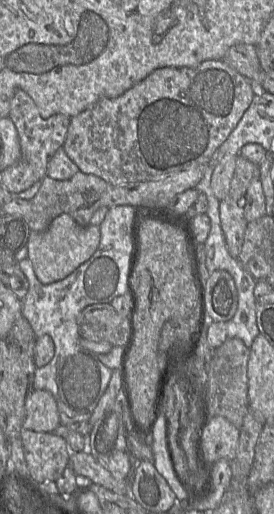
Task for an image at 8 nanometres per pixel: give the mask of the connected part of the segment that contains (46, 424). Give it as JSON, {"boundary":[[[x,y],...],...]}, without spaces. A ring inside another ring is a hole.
{"boundary":[[[33,389],[25,400],[23,428],[36,432],[53,432],[59,425],[60,415],[54,396],[49,391]]]}

